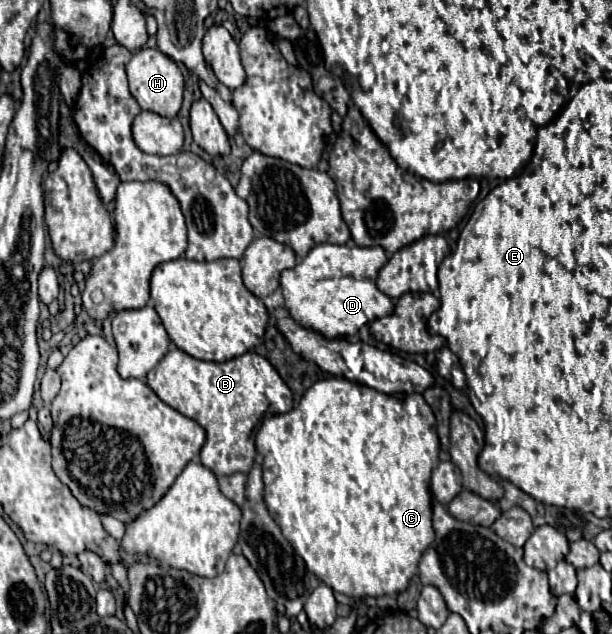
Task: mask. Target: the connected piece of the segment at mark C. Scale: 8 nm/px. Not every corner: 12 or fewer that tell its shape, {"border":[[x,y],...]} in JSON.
{"border":[[342,377],[262,421],[264,501],[336,593],[434,541],[436,417]]}

